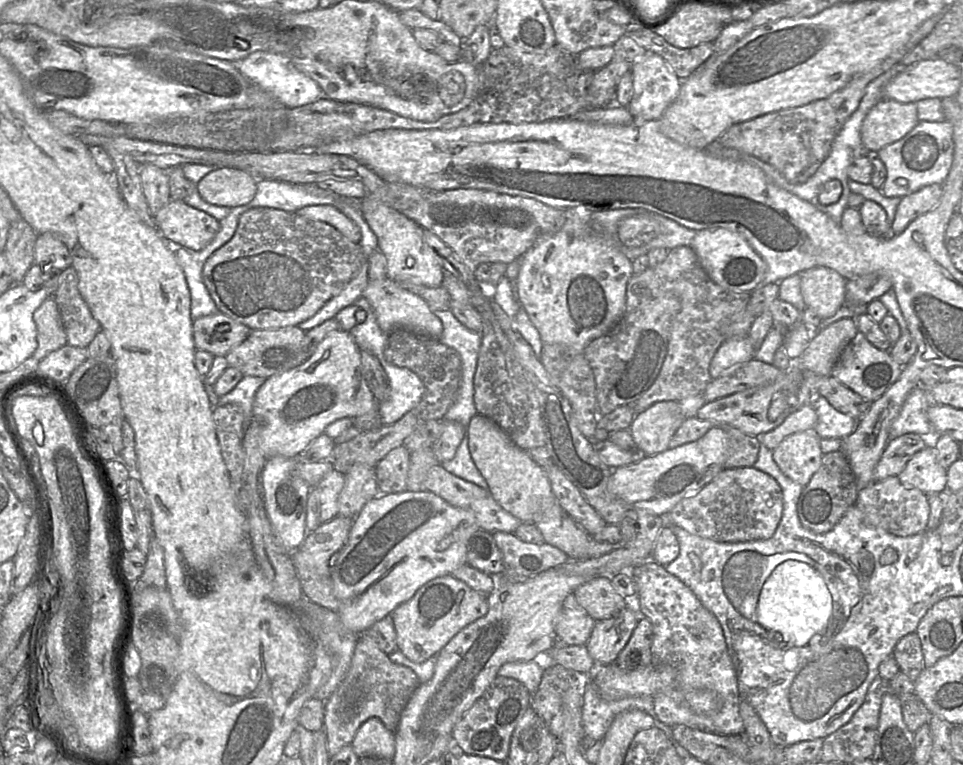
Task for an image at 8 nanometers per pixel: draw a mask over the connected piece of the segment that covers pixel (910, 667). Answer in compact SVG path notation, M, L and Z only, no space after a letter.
M916 632L905 635L897 642L893 657L900 671L914 682L924 669L921 642Z

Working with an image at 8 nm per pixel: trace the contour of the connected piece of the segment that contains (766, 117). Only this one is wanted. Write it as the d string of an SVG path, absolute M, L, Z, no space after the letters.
M942 14L924 21L908 41L897 48L872 70L855 75L848 84L827 98L811 103L770 112L729 127L716 141L727 148L737 149L775 167L791 183L808 180L828 156L832 143L847 121L857 110L868 84L911 51L928 36Z

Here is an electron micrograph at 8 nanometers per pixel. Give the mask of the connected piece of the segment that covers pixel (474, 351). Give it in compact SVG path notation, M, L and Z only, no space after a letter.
M436 310L433 311L433 313L436 317L440 319L443 327L439 340L443 344L454 348L460 355L462 364L461 386L463 390L463 395L469 397L470 390L473 390L474 375L476 372L478 354L480 351L480 334L478 332L469 330L453 315L450 310Z

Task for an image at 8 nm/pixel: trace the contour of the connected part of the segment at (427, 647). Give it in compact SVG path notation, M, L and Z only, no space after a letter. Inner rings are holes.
M452 575L437 577L418 589L410 600L399 605L390 615L394 621L398 650L412 662L425 662L438 655L460 630L486 615L487 611L487 595L472 589Z

